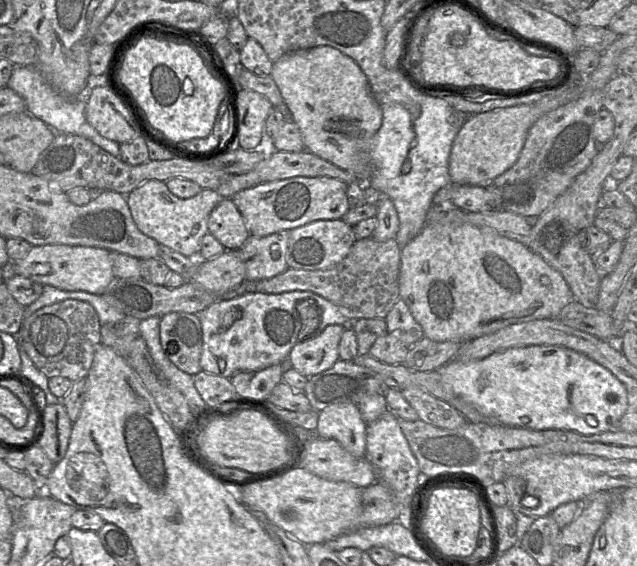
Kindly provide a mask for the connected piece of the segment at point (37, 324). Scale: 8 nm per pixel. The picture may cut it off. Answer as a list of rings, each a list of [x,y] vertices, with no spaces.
[[[66,299],[64,301],[44,306],[27,318],[23,318],[20,332],[17,340],[19,348],[23,348],[36,368],[48,379],[62,376],[72,382],[86,378],[92,365],[94,353],[101,345],[100,322],[94,308],[87,302],[75,299]]]

